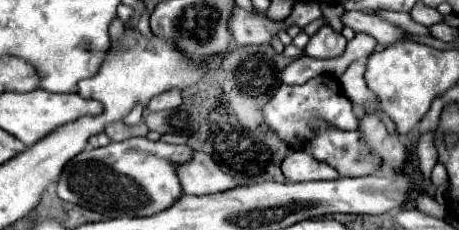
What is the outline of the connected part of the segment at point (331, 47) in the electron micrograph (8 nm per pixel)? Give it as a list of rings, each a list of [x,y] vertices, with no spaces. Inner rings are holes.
[[[329,24],[321,26],[315,36],[311,36],[309,44],[305,46],[305,54],[311,58],[335,58],[345,50],[345,36],[335,32]]]

